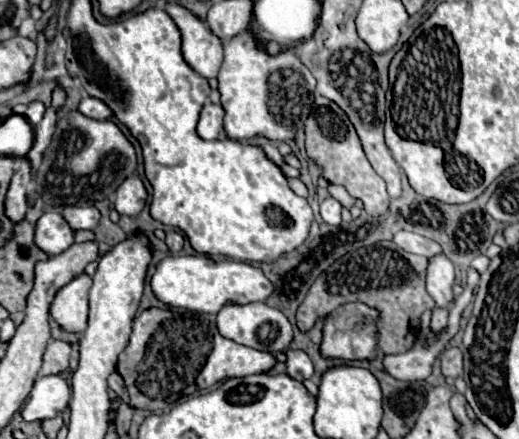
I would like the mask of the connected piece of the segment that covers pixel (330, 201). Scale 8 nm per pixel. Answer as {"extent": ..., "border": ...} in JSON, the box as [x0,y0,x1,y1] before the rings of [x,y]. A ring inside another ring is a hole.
{"extent":[320,197,342,225],"border":[[[326,197],[320,203],[320,215],[330,225],[338,225],[340,223],[340,209],[342,209],[342,205],[334,197]]]}

